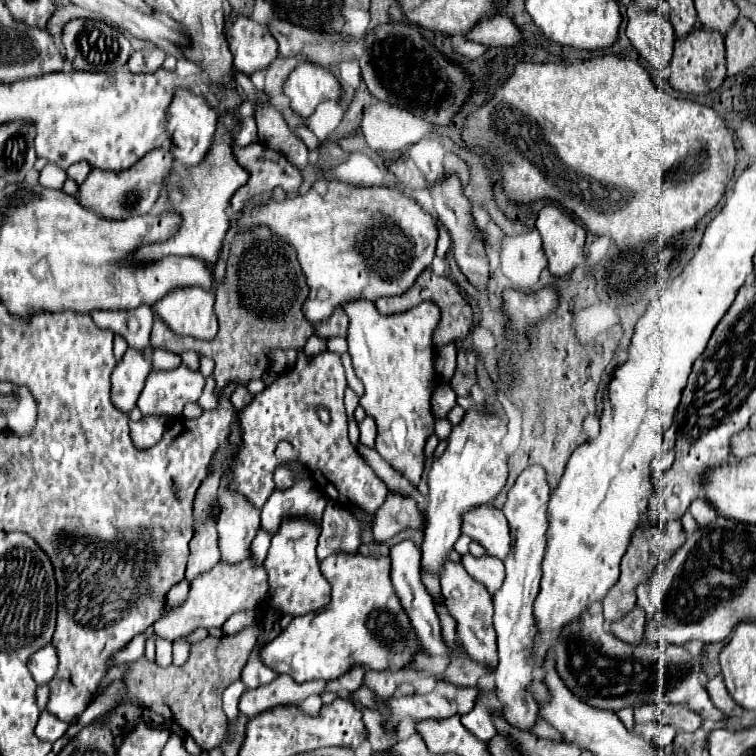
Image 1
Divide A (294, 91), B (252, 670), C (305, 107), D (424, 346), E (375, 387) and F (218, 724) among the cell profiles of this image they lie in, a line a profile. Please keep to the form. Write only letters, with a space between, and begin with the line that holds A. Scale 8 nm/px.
A C
B
D E
F

